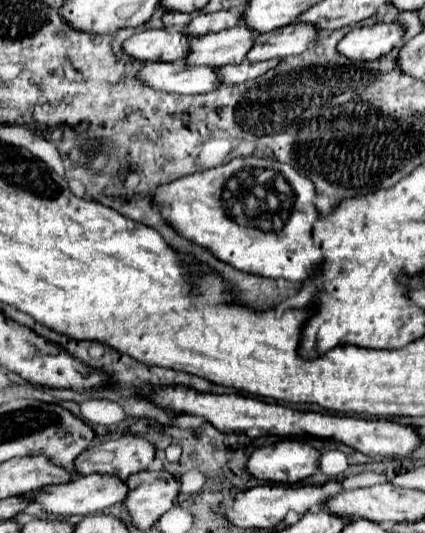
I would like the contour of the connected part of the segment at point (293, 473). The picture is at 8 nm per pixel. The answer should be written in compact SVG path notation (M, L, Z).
M285 439L271 447L261 447L247 459L247 471L269 483L299 483L319 469L319 451L301 441Z

